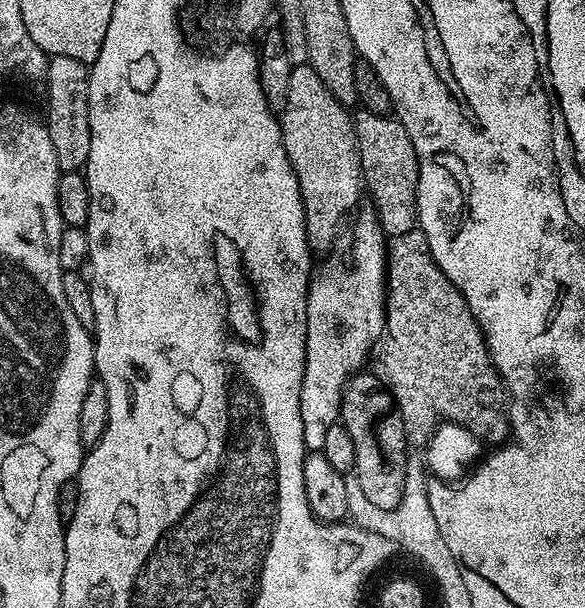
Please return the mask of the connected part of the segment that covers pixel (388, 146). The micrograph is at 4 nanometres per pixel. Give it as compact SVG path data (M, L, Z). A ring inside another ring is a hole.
M361 109L353 115L353 128L357 138L357 148L361 158L361 173L363 187L373 198L372 210L377 212L377 220L386 236L402 235L414 230L418 226L417 221L417 186L419 185L419 161L415 149L411 145L411 137L407 137L407 129L395 117L387 115L371 115Z

